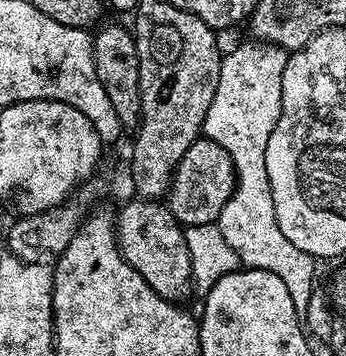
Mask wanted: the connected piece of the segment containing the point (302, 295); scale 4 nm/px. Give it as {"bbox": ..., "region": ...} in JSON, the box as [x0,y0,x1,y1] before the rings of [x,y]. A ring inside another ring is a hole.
{"bbox":[203,42,317,313],"region":[[[251,42],[236,48],[233,52],[225,51],[220,61],[218,74],[218,90],[214,90],[214,102],[204,119],[203,135],[209,140],[218,142],[222,150],[230,154],[236,167],[236,188],[231,198],[222,206],[218,227],[222,238],[226,238],[226,246],[238,254],[241,265],[245,268],[257,268],[282,278],[286,290],[290,290],[290,298],[296,311],[303,313],[306,302],[310,302],[310,294],[317,287],[317,261],[310,254],[298,250],[286,234],[282,234],[282,226],[278,226],[278,214],[274,214],[274,198],[270,190],[270,182],[266,174],[266,146],[270,142],[270,134],[274,134],[274,126],[282,110],[282,70],[286,70],[289,53],[277,44]]]}

